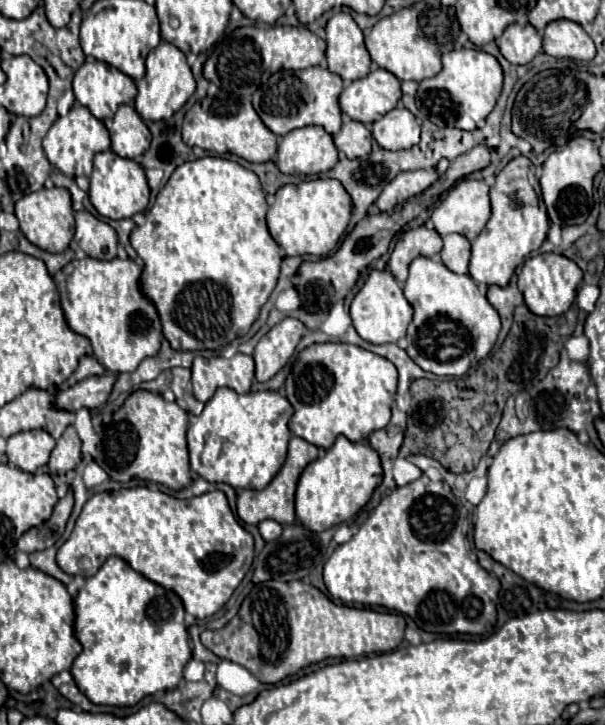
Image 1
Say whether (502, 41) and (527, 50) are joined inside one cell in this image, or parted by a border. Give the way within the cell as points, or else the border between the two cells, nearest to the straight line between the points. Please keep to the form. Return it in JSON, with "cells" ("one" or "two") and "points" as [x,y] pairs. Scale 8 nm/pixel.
{"cells":"one","points":[[516,59],[527,53]]}

